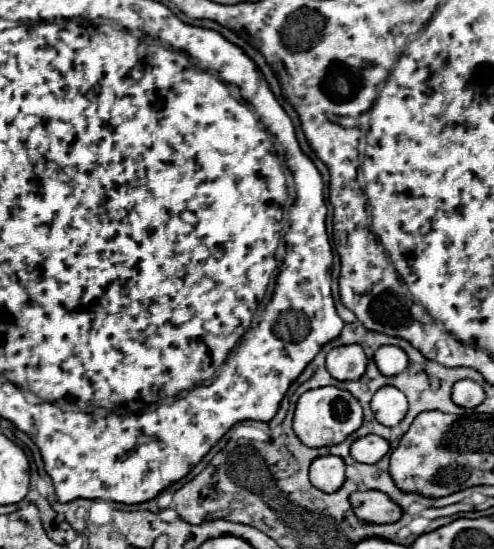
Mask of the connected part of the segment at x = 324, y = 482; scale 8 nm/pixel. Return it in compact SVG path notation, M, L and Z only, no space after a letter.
M338 456L316 458L310 466L310 482L322 492L338 492L346 482L346 464Z

